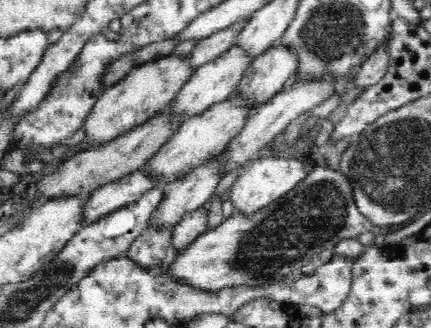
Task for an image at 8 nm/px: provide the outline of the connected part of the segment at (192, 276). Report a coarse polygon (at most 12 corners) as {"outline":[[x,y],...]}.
{"outline":[[333,165],[208,228],[158,273],[217,293],[291,278],[375,229]]}

